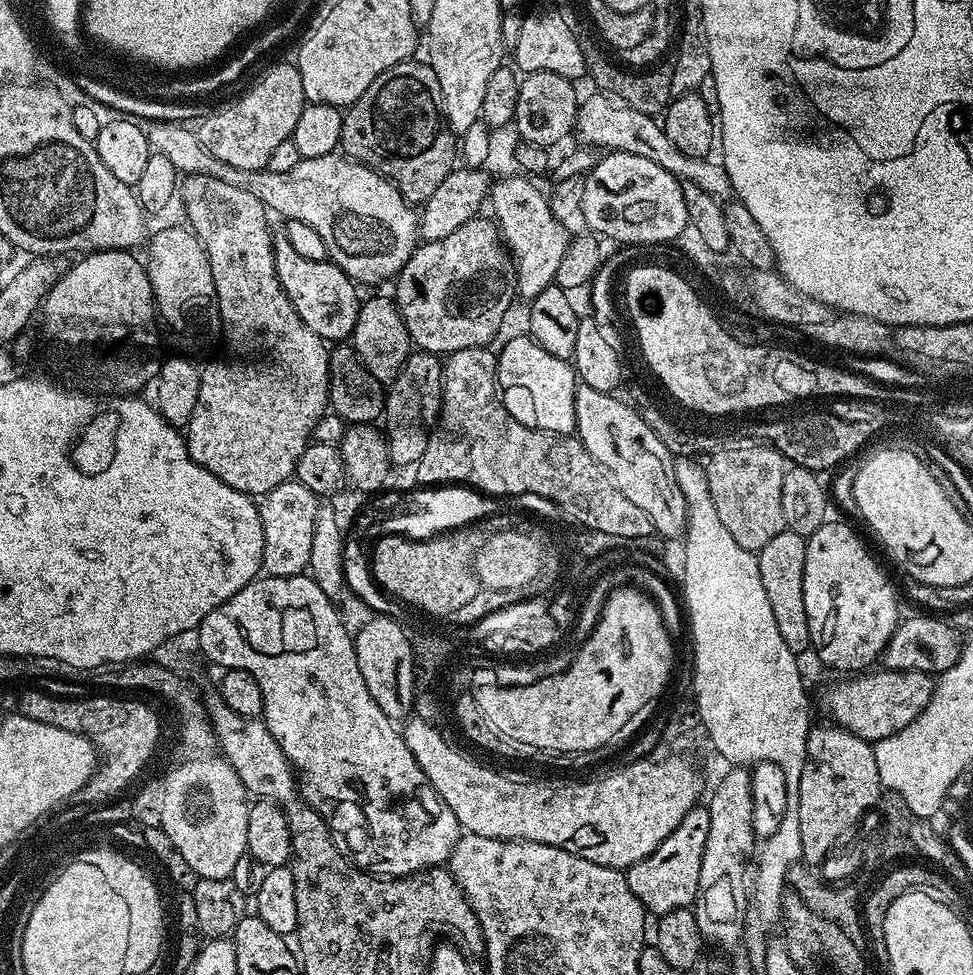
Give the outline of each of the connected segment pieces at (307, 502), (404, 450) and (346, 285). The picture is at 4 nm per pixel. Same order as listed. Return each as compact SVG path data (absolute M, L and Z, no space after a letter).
M295 478L274 486L274 490L259 497L258 507L264 535L262 568L267 575L299 576L307 569L313 545L317 505L318 498Z
M413 351L400 372L387 385L382 431L388 442L388 457L393 465L415 466L426 454L426 442L440 414L440 395L444 365L435 352Z
M283 234L272 241L274 249L274 270L278 274L278 282L282 282L282 290L286 290L286 298L298 310L298 318L321 336L325 342L344 342L351 337L354 326L358 322L358 314L362 303L357 285L341 268L331 260L311 260L302 258L294 246Z

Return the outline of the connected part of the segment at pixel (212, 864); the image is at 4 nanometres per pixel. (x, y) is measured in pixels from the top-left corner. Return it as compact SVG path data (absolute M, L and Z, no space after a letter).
M219 754L196 762L186 762L185 765L172 766L167 771L171 779L168 780L167 792L164 793L163 816L170 842L199 879L229 879L234 874L234 865L238 863L238 858L242 858L248 851L246 822L250 807L249 792L242 786L236 771Z

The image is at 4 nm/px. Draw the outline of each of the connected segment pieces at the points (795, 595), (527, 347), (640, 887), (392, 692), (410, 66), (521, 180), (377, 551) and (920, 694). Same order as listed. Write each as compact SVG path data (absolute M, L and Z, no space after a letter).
M785 530L782 534L774 534L766 546L756 556L758 562L758 578L762 578L762 590L766 590L766 598L770 602L770 610L774 614L774 622L782 634L782 642L790 651L803 654L812 648L810 638L810 618L806 618L806 594L804 593L804 575L806 574L806 550L808 541L797 532Z
M523 335L506 341L504 349L499 349L496 361L499 387L504 390L521 388L528 395L528 408L532 411L530 420L535 427L556 436L573 435L576 431L574 394L578 383L575 367L567 360L554 358L554 354L546 354L531 335Z
M698 804L682 818L682 822L671 831L654 853L626 870L625 876L630 890L644 904L645 909L661 916L677 909L691 907L696 900L702 855L710 834L710 814L707 807Z
M373 615L368 619L372 620L366 621L354 632L358 670L362 670L362 682L366 682L370 698L378 702L378 710L382 710L382 714L386 714L393 722L400 722L409 715L407 712L416 700L418 669L412 655L409 633L404 632L405 625L401 621L388 616Z
M411 59L390 66L390 70L378 74L378 78L366 86L366 94L362 94L362 98L355 100L343 113L339 147L343 155L359 160L392 181L409 204L420 206L430 198L430 194L434 194L434 190L438 190L442 178L452 172L458 156L458 144L445 120L442 90L434 70L428 62L416 63L415 59Z
M515 175L491 185L490 208L492 204L494 223L516 265L519 295L531 298L542 294L542 290L555 281L558 262L562 262L562 254L566 254L570 232L558 218L554 218L548 196L532 185L527 175Z
M480 526L454 528L451 532L429 536L426 540L412 540L409 536L382 536L370 548L370 567L372 576L383 591L401 600L405 606L421 608L432 616L446 618L454 610L461 609L470 598L474 597L482 585L476 578L476 553L480 551L486 539L486 532Z
M876 671L841 679L844 681L834 685L824 696L824 708L832 715L831 723L869 742L906 730L906 726L926 710L936 689L936 680L927 672Z

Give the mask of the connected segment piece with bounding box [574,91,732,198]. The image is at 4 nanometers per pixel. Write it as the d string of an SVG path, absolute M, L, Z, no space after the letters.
M597 91L596 96L586 99L580 105L580 113L576 116L575 135L581 136L580 140L585 145L603 150L626 151L630 154L642 155L651 162L662 166L663 170L677 177L681 182L688 181L701 187L706 194L723 198L732 192L732 183L723 163L712 161L712 158L697 158L682 154L674 142L664 133L663 127L658 123L657 117L642 114L642 110L634 110L622 98L609 96L608 93Z

